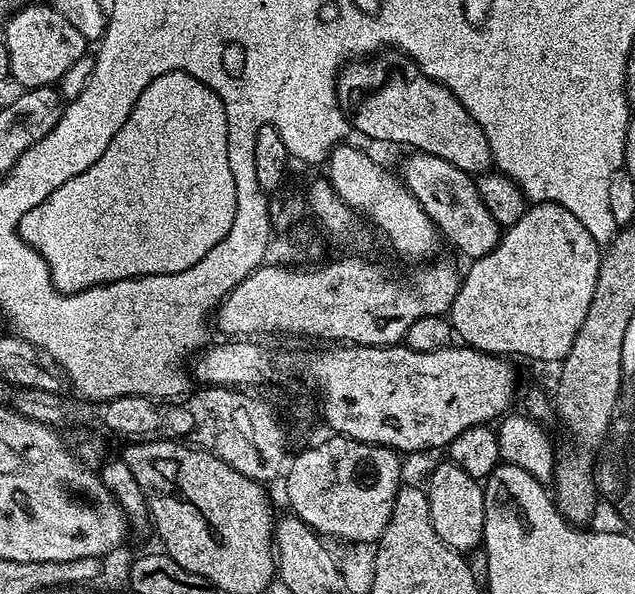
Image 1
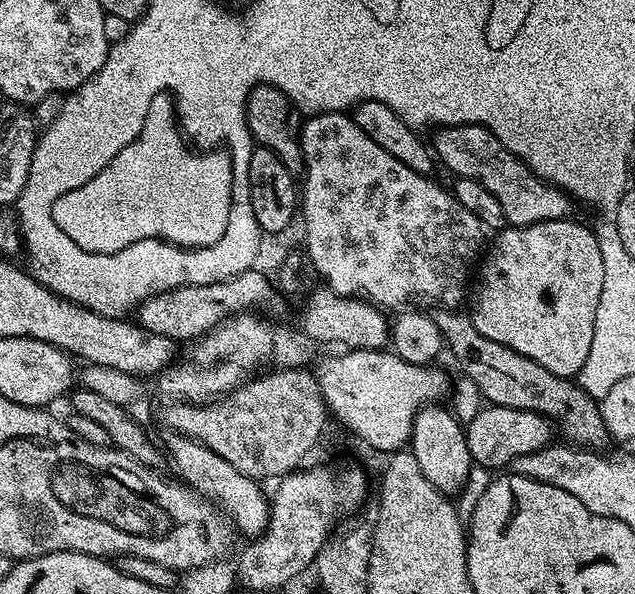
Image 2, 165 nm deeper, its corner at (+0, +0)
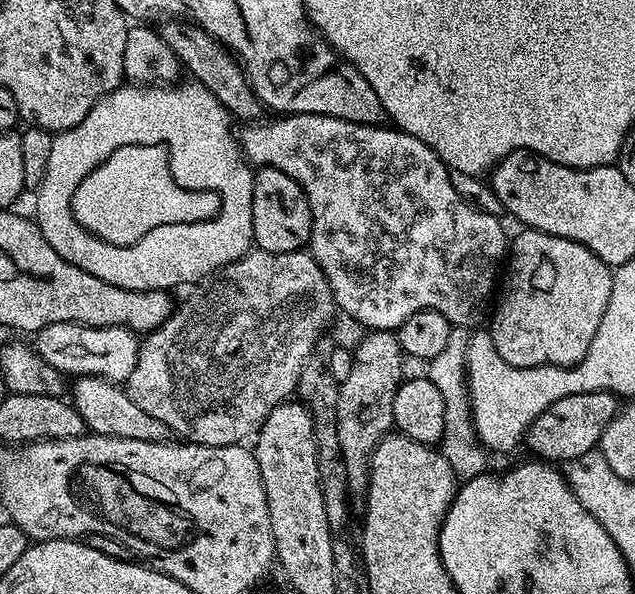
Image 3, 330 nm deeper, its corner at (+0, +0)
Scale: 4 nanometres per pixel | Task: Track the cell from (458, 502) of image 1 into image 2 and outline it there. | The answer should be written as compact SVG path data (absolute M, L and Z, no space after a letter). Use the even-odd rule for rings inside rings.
M444 406L423 408L416 416L412 427L410 451L418 458L418 466L422 474L426 474L430 486L452 498L459 493L473 466L470 446L466 446L465 425L457 419L455 413Z

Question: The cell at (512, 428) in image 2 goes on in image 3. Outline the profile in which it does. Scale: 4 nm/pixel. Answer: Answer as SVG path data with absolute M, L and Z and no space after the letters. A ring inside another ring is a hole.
M587 392L586 394L570 394L570 398L562 398L554 402L535 420L526 432L526 444L537 452L539 459L561 460L567 462L582 454L593 451L599 445L600 436L609 422L616 417L618 400L611 392Z

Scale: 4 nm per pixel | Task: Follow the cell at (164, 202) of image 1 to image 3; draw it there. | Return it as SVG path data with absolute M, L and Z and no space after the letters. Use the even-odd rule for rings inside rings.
M139 144L138 146L122 146L106 158L74 190L72 199L72 217L92 236L104 240L107 244L127 246L136 244L150 230L158 226L171 224L201 224L212 220L220 212L220 195L211 190L201 190L192 186L192 189L183 188L179 184L177 173L168 161L168 149L163 144Z

